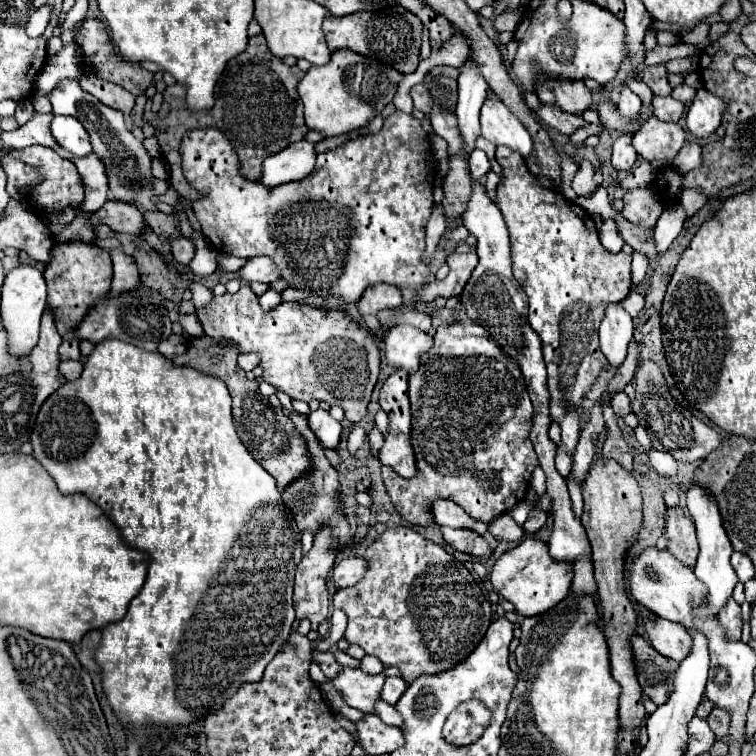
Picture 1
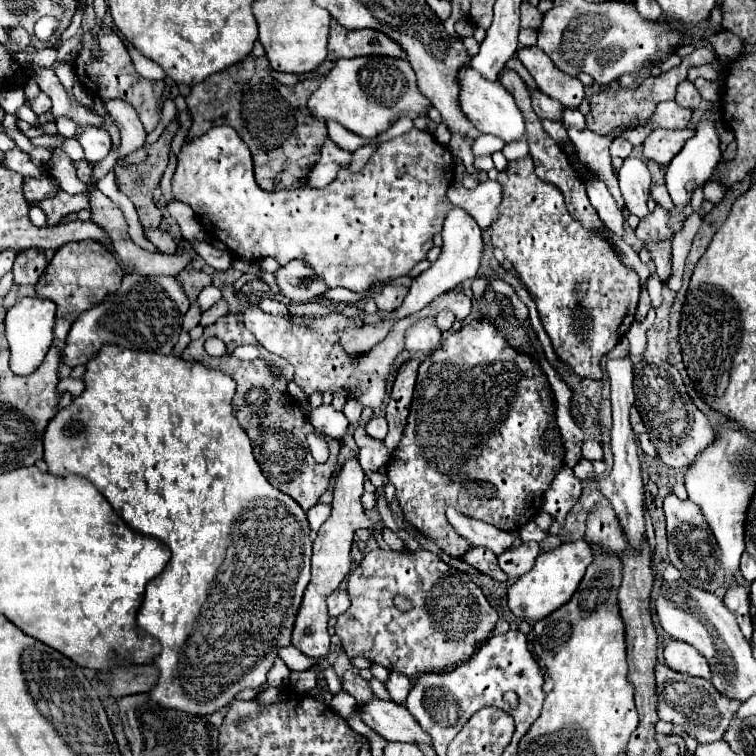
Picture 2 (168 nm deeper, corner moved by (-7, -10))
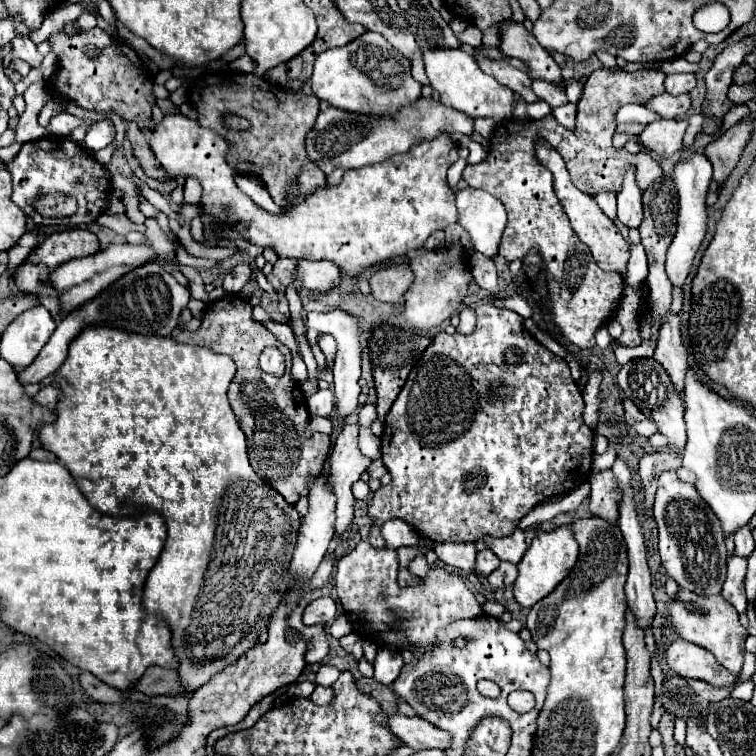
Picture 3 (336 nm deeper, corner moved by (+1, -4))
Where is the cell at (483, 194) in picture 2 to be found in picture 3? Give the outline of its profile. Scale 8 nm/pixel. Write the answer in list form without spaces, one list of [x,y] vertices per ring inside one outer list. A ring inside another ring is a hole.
[[[457,189],[455,203],[459,211],[459,223],[469,231],[475,251],[485,257],[495,257],[501,241],[501,233],[507,225],[507,213],[499,199],[483,189]]]

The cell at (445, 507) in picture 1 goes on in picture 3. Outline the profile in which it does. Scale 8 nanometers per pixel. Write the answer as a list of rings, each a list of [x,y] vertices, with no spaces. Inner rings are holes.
[[[517,527],[515,533],[511,533],[509,537],[485,537],[483,543],[503,561],[511,561],[511,563],[519,563],[521,557],[527,551],[527,543],[523,545],[523,531]]]

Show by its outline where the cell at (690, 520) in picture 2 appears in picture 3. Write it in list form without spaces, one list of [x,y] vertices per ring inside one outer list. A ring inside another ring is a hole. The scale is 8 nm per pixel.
[[[675,471],[661,473],[655,493],[653,517],[659,529],[659,555],[667,575],[673,577],[683,589],[701,595],[719,593],[727,575],[727,551],[723,531],[719,519],[713,515],[709,505],[701,501],[695,487],[689,483],[681,483]]]

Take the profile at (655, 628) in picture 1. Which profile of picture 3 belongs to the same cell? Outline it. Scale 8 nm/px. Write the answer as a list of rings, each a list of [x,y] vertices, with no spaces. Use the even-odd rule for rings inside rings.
[[[677,639],[667,647],[665,659],[671,671],[681,677],[701,679],[711,685],[731,685],[733,681],[737,681],[735,675],[721,669],[717,659],[713,659],[709,651],[683,639]]]

